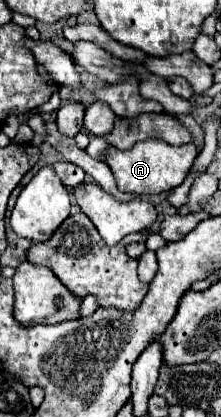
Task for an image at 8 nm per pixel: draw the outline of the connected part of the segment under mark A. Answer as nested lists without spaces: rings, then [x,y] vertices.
[[[148,139],[148,141],[136,143],[132,149],[126,149],[126,151],[120,151],[114,147],[106,149],[104,161],[110,165],[120,191],[136,193],[136,195],[152,195],[152,193],[168,193],[174,187],[178,187],[190,173],[190,167],[196,155],[198,151],[194,143],[174,147],[160,139]]]

